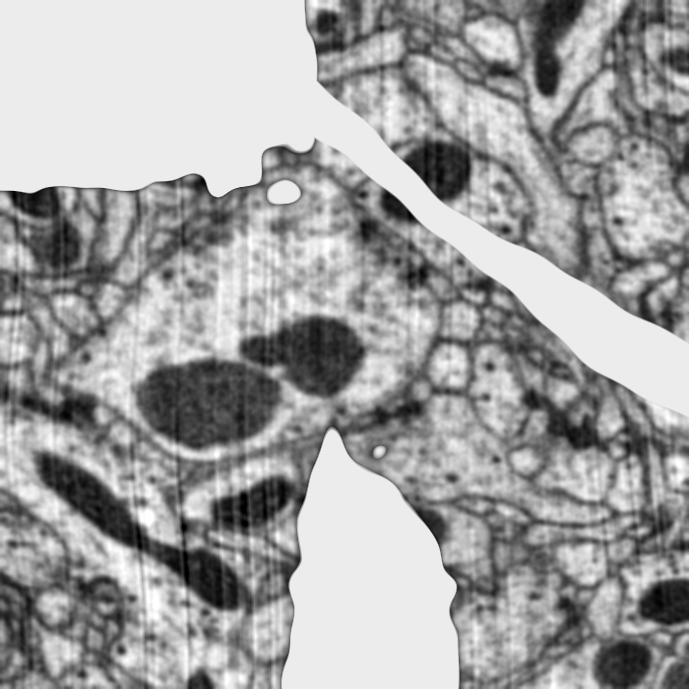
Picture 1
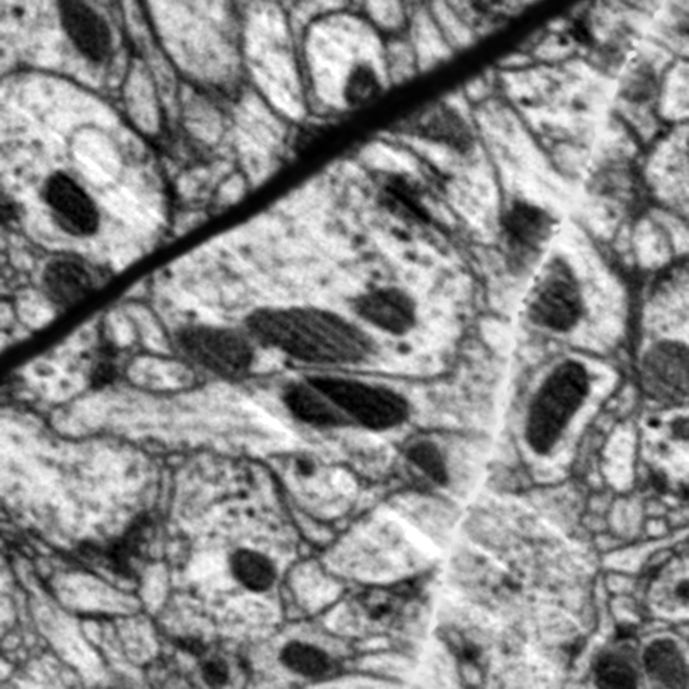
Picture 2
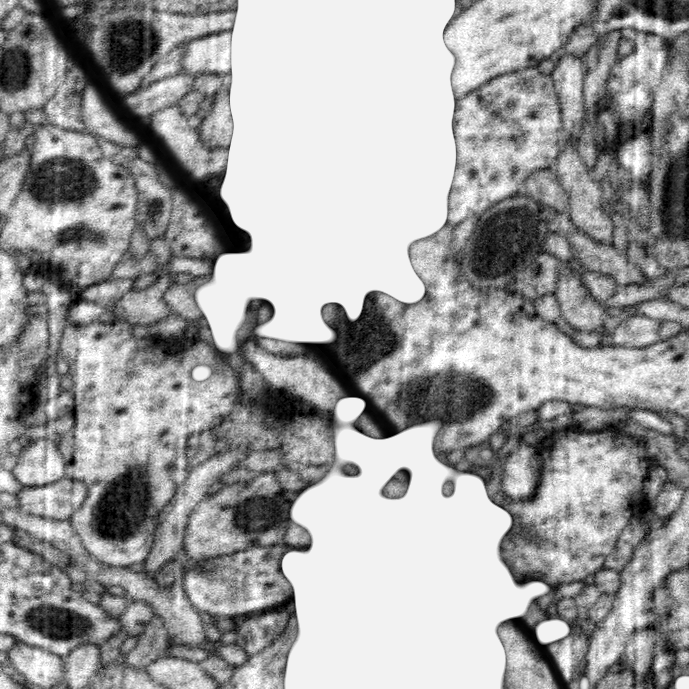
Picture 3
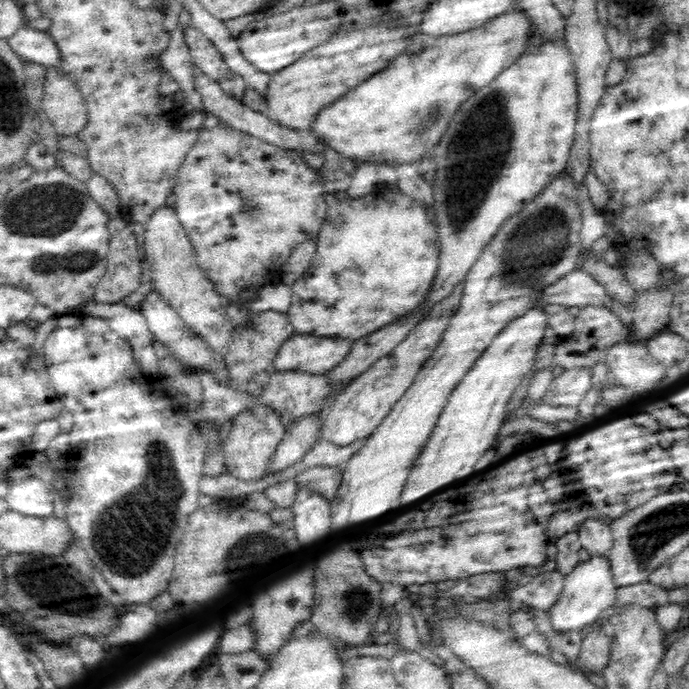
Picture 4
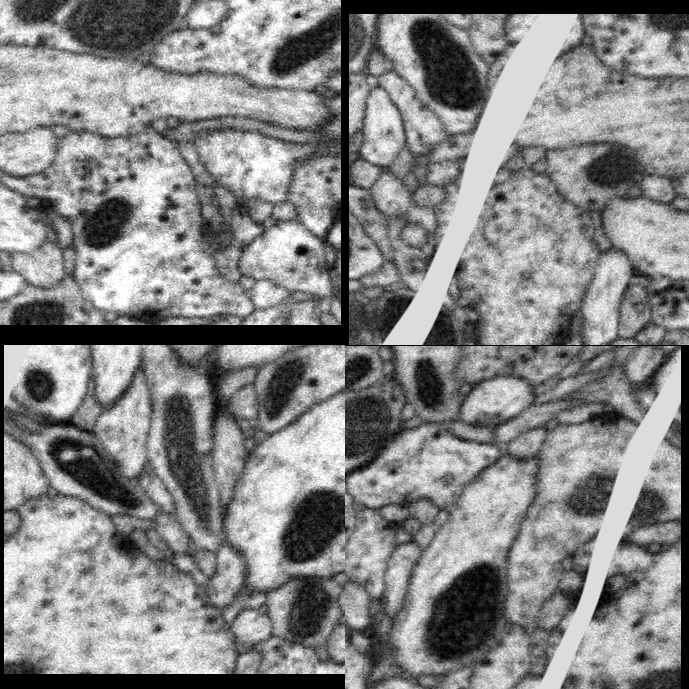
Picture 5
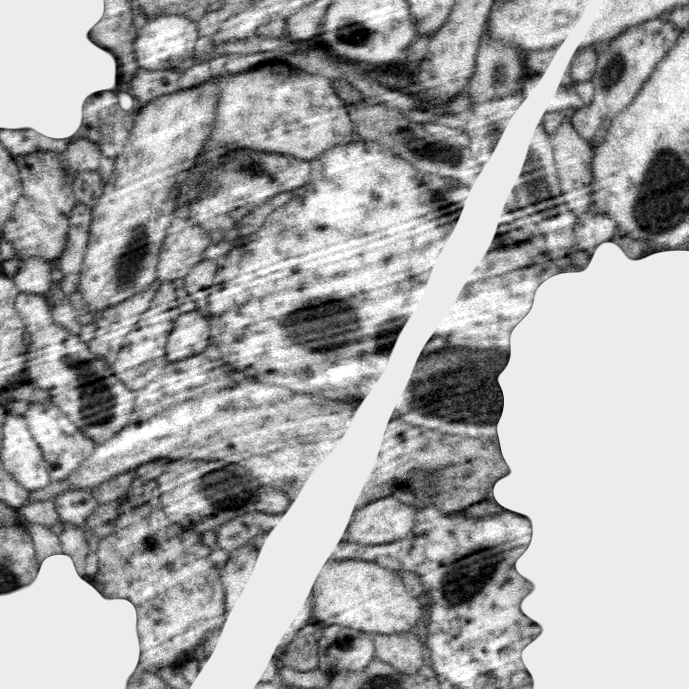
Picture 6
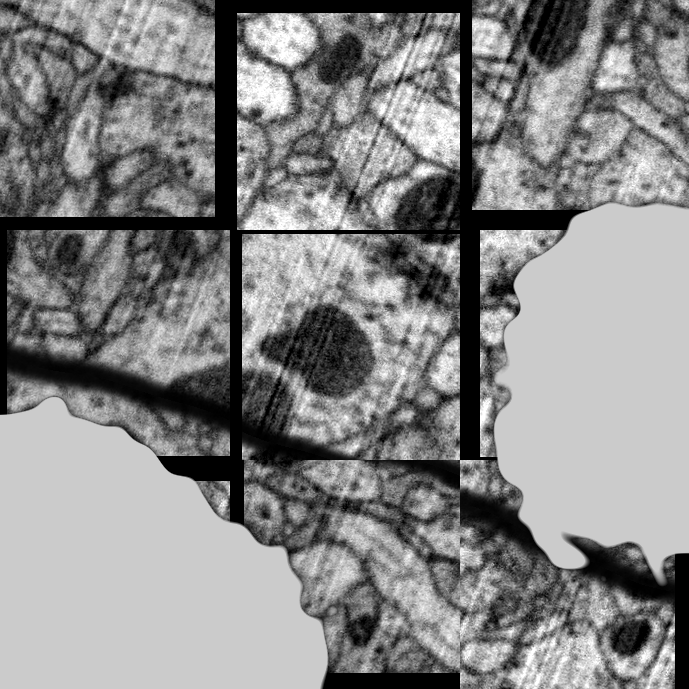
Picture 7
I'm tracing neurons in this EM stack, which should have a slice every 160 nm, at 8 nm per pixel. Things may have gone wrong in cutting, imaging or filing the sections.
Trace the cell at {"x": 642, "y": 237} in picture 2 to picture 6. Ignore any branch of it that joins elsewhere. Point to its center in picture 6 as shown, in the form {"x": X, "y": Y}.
{"x": 33, "y": 278}

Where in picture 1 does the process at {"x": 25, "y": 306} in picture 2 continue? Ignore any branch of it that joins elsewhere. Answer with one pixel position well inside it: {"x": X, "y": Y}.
{"x": 14, "y": 339}

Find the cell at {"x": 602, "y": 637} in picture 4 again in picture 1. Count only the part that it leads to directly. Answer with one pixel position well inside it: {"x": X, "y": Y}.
{"x": 36, "y": 688}

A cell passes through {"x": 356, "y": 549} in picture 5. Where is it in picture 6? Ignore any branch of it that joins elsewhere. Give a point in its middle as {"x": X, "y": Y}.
{"x": 39, "y": 228}

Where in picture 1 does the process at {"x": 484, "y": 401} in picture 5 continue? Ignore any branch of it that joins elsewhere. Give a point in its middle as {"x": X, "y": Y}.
{"x": 491, "y": 37}

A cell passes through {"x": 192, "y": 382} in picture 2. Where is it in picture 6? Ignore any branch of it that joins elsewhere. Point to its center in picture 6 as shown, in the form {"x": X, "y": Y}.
{"x": 496, "y": 622}

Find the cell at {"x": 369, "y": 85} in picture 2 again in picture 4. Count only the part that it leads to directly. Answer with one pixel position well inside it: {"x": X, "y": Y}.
{"x": 471, "y": 5}

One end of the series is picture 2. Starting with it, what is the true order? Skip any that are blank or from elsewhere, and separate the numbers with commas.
2, 5, 6, 1, 7, 3, 4

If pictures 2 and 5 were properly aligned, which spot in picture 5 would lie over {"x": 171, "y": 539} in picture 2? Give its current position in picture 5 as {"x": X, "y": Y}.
{"x": 180, "y": 203}

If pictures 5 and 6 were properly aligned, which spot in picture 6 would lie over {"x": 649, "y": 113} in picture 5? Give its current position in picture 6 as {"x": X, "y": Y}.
{"x": 262, "y": 423}

